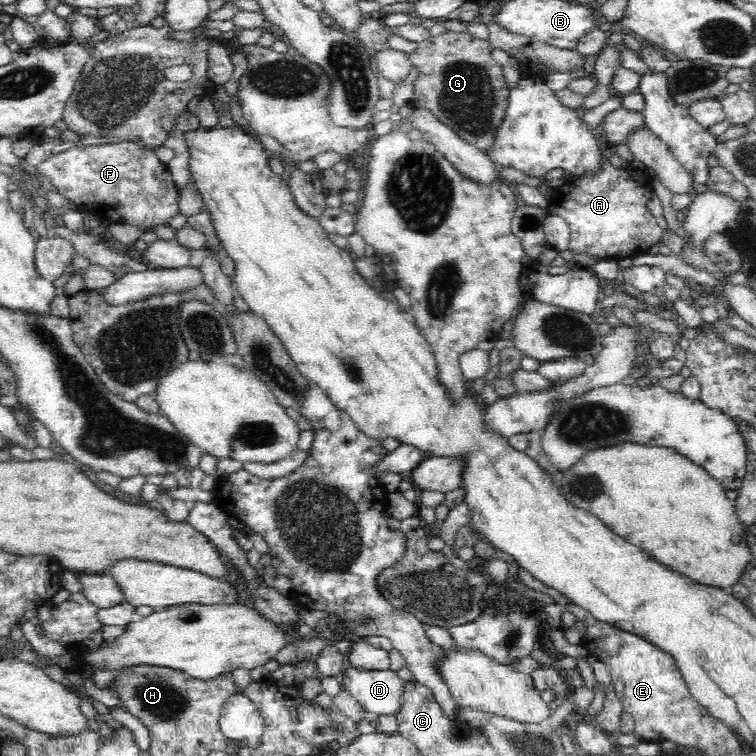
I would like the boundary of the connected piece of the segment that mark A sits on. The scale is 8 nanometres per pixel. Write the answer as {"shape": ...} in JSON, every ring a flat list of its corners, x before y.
{"shape":[[605,157,602,158,602,172,598,176,582,176,582,178,566,180,563,185,552,188,552,198,547,202,547,209,550,215,561,216,568,223,571,237,569,250,572,253,586,254,599,261,619,261,628,256,637,257,646,254,652,246,656,246,661,241,663,230,646,206,653,193,652,177,646,170,630,166,614,167]]}

